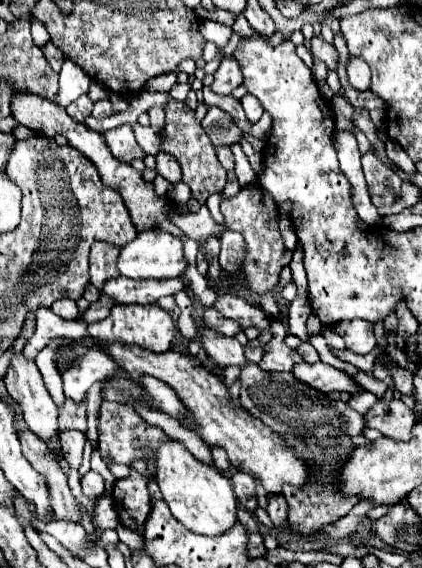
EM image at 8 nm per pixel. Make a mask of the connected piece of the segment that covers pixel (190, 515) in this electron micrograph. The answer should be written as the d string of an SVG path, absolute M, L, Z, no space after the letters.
M177 439L159 441L155 455L155 481L163 493L171 515L181 521L189 531L201 535L225 533L237 521L237 497L227 477L217 469L201 463L191 451Z

